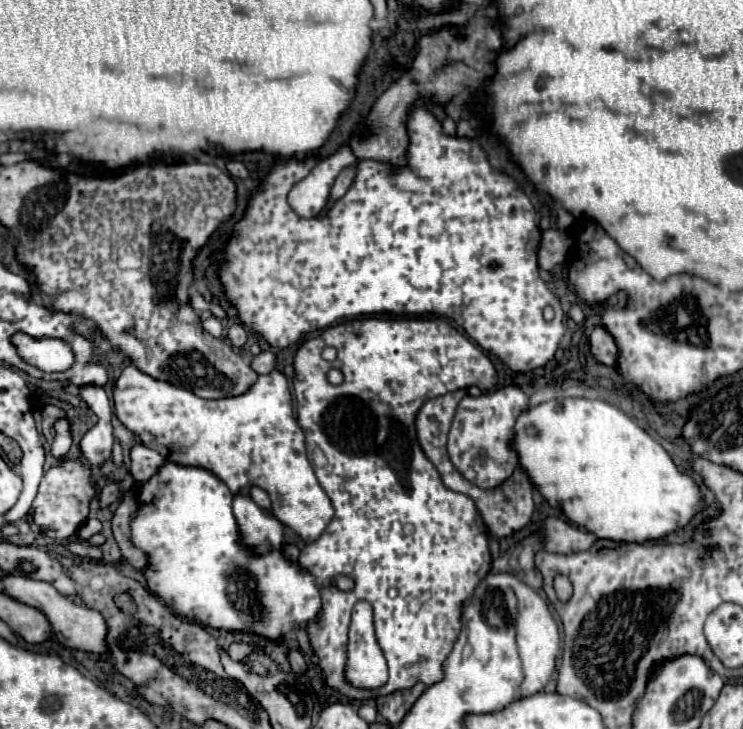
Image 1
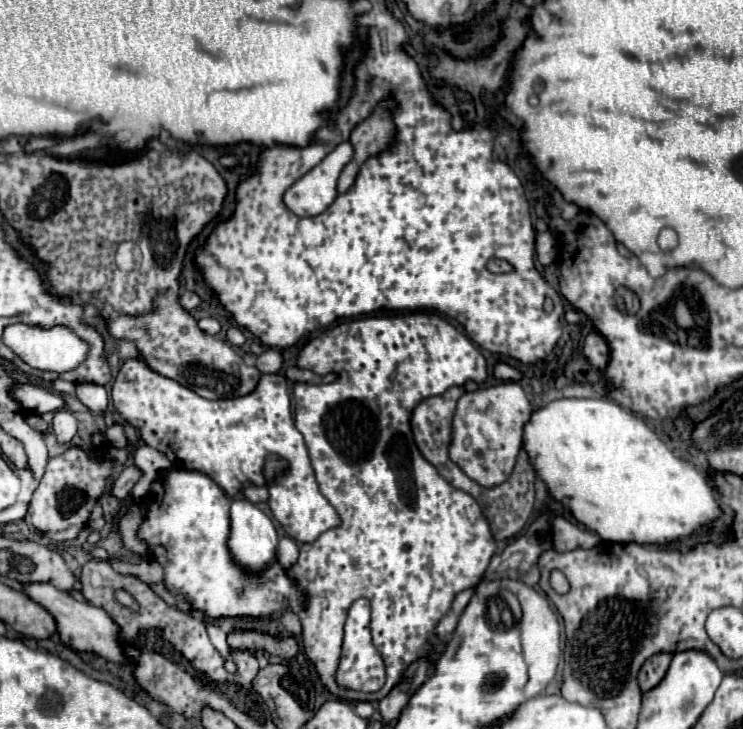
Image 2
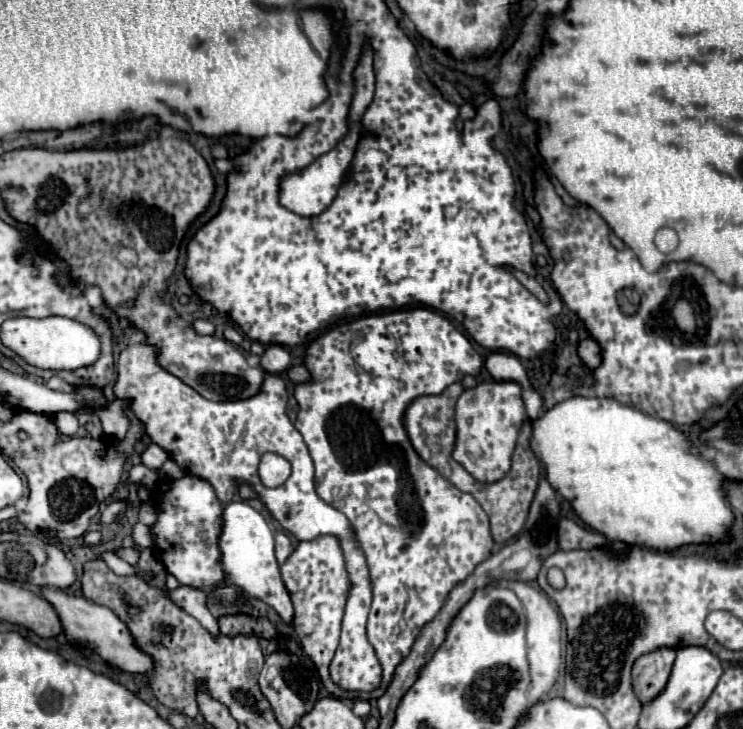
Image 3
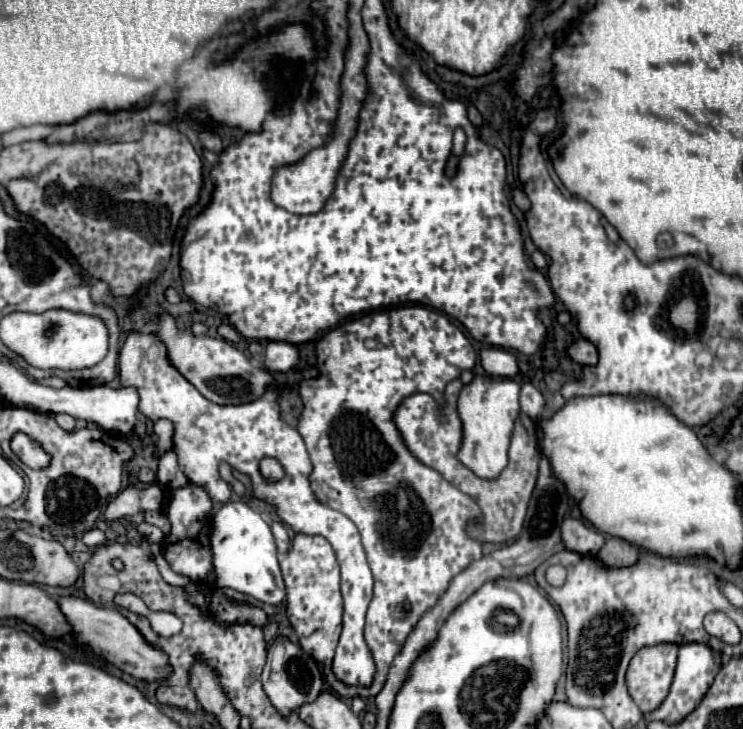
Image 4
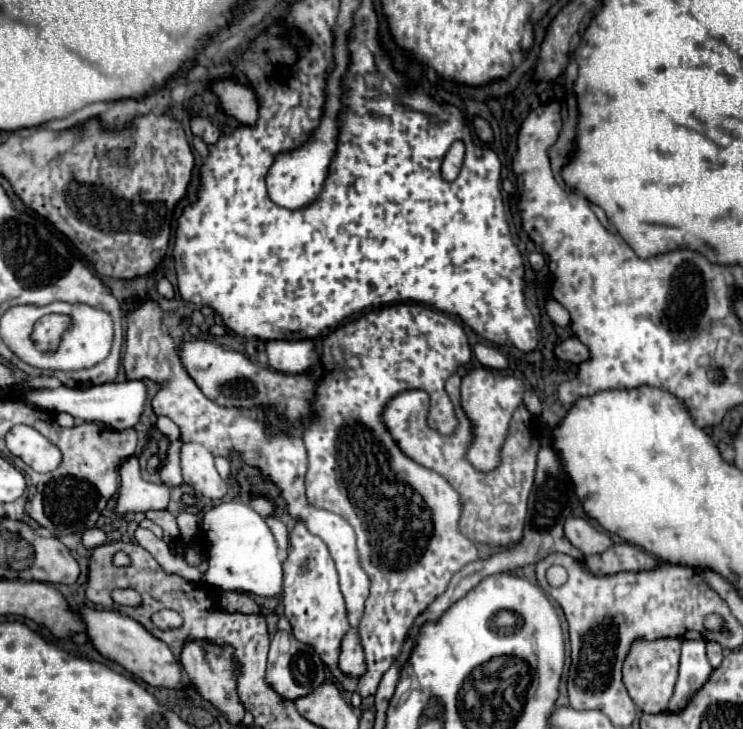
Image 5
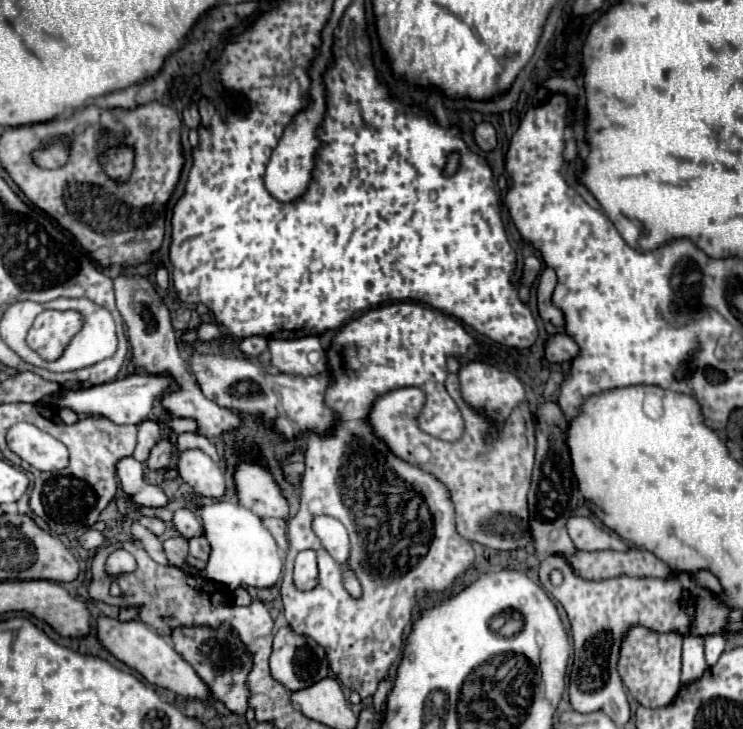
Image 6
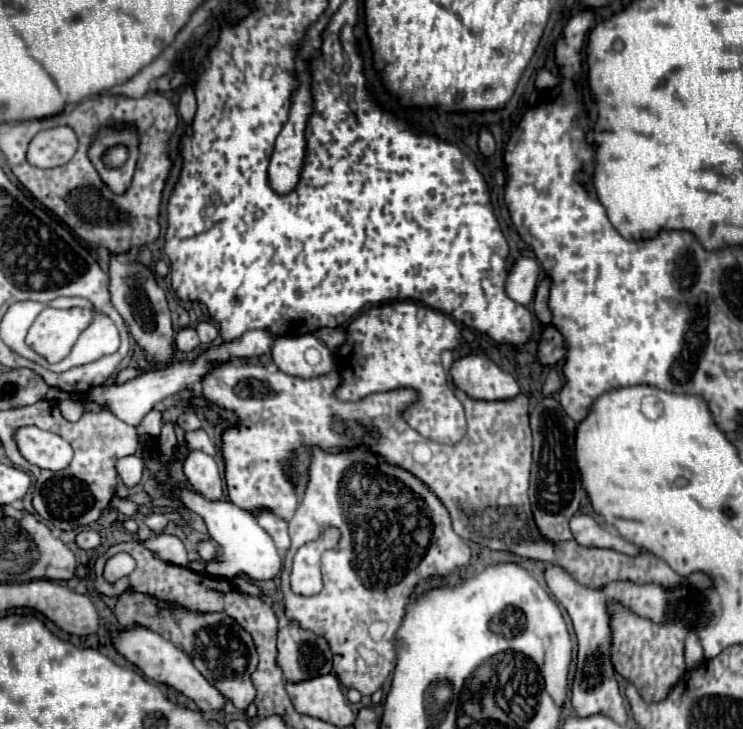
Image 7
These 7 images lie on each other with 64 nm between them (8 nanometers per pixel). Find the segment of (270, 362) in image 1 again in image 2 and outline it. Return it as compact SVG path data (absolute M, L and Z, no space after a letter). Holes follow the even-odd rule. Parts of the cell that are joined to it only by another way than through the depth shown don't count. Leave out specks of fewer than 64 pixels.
M268 348L264 354L258 356L258 362L256 362L256 368L262 372L262 374L274 374L282 368L282 354L280 350L274 350L274 348Z

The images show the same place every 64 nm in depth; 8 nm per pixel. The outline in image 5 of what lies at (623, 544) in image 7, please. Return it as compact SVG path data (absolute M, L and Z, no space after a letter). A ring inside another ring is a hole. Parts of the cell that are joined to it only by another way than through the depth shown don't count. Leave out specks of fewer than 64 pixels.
M568 518L564 524L564 532L566 538L584 554L584 556L592 556L592 554L600 554L604 550L608 550L614 540L598 530L590 520L586 518Z

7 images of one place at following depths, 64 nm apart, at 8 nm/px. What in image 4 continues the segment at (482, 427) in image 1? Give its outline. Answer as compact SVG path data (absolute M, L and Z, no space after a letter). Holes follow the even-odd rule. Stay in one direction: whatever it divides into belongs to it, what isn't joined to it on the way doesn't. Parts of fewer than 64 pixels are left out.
M474 376L470 384L466 384L460 392L458 398L458 414L464 424L464 442L458 452L458 458L464 466L468 466L476 476L480 478L496 478L508 464L508 446L510 446L510 436L514 428L514 420L520 412L518 404L518 394L520 394L520 382L510 380L510 378L488 378L488 376Z

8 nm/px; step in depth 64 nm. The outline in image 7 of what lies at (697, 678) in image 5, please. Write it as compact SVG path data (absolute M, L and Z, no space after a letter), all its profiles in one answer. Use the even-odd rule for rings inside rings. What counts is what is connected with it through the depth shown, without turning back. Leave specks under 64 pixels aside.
M688 632L686 636L686 668L694 668L698 666L696 662L702 662L704 654L702 654L702 646L700 640L694 632Z

